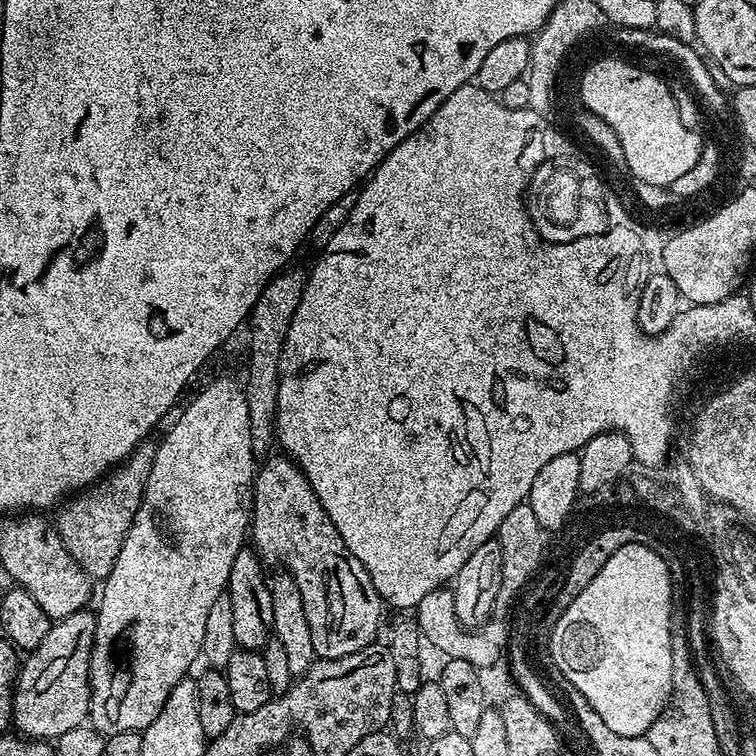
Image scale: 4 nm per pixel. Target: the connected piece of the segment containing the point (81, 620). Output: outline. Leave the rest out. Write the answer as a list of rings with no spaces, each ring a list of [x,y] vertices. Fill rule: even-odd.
[[[95,611],[75,612],[66,618],[55,621],[46,634],[46,638],[42,638],[42,642],[38,642],[38,646],[23,657],[20,676],[16,679],[16,689],[12,699],[12,723],[17,733],[36,741],[54,742],[62,734],[66,734],[66,730],[74,730],[74,726],[88,720],[88,707],[92,693],[90,658],[95,633]]]

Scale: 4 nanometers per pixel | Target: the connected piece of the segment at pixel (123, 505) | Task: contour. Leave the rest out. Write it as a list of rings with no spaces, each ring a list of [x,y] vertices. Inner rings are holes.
[[[155,443],[138,445],[123,464],[116,465],[107,476],[59,505],[60,513],[54,520],[56,533],[66,550],[70,550],[74,562],[78,562],[80,569],[93,581],[103,582],[108,577],[114,566],[114,558],[118,558],[118,550],[122,550],[122,542],[134,522],[134,514],[138,514],[155,453]]]

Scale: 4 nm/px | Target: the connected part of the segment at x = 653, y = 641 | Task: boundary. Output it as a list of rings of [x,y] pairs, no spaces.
[[[627,544],[618,550],[614,550],[614,554],[610,554],[610,558],[606,558],[606,562],[600,567],[598,574],[594,574],[590,586],[586,586],[586,590],[579,592],[570,603],[564,605],[564,612],[557,617],[556,624],[550,634],[550,654],[554,658],[554,666],[558,666],[558,670],[562,670],[562,674],[566,674],[566,678],[570,678],[570,682],[574,682],[574,686],[582,694],[582,698],[586,698],[586,702],[590,702],[590,706],[594,706],[594,710],[598,710],[598,718],[602,718],[602,722],[606,722],[606,726],[610,726],[610,730],[614,730],[614,734],[619,736],[644,736],[648,727],[655,722],[658,714],[664,708],[664,703],[667,702],[672,689],[670,628],[666,626],[664,564],[659,564],[656,556],[648,556],[648,551],[646,551],[644,545]]]

